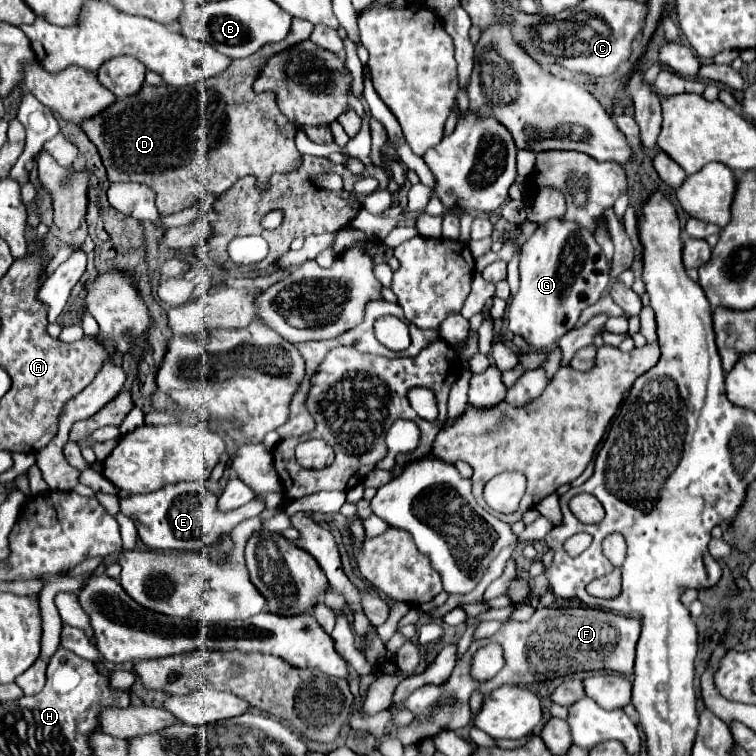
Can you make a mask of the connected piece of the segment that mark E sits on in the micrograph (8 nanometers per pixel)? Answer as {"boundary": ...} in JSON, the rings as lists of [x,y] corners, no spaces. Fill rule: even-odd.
{"boundary":[[[174,483],[150,495],[130,495],[120,499],[120,511],[136,523],[142,543],[152,551],[204,551],[212,547],[218,537],[230,533],[242,519],[260,515],[264,509],[266,503],[258,495],[244,507],[222,513],[216,507],[216,495],[200,483]]]}

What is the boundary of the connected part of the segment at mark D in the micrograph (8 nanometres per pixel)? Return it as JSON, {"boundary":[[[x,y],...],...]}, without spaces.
{"boundary":[[[292,19],[292,27],[282,41],[266,43],[254,55],[234,59],[224,73],[204,79],[204,85],[142,85],[136,95],[116,99],[102,113],[90,117],[88,121],[82,121],[84,133],[96,145],[102,157],[108,181],[134,181],[148,185],[156,191],[156,207],[160,215],[172,215],[184,211],[186,207],[192,207],[206,191],[212,191],[212,195],[224,193],[240,177],[254,175],[260,185],[266,187],[272,173],[288,173],[290,169],[296,169],[300,161],[300,153],[294,145],[296,125],[290,125],[290,121],[286,121],[286,117],[280,113],[274,93],[254,93],[252,83],[258,75],[258,69],[266,63],[268,57],[280,53],[282,49],[288,49],[290,45],[296,45],[298,41],[308,39],[312,27],[314,25],[310,21]]]}

